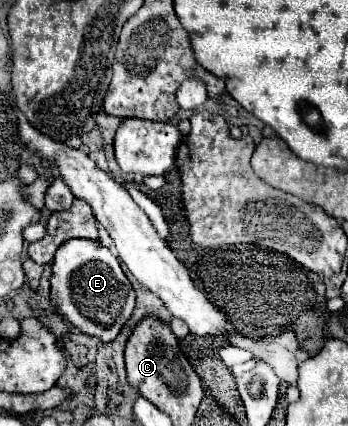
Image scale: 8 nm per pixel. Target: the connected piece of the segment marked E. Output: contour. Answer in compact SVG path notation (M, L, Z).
M75 238L59 246L51 268L51 302L57 306L59 314L67 316L71 324L101 342L115 340L121 326L131 318L135 292L111 250L99 242Z

